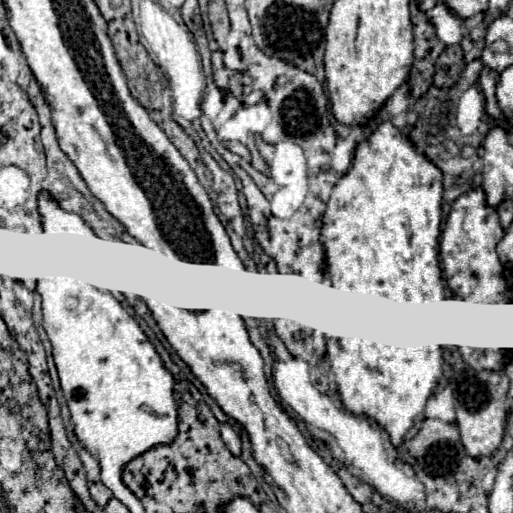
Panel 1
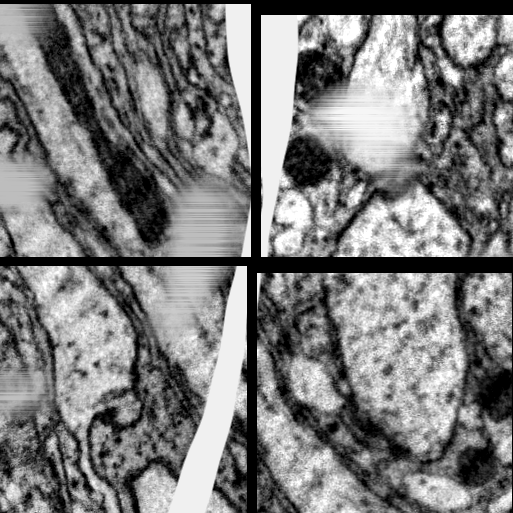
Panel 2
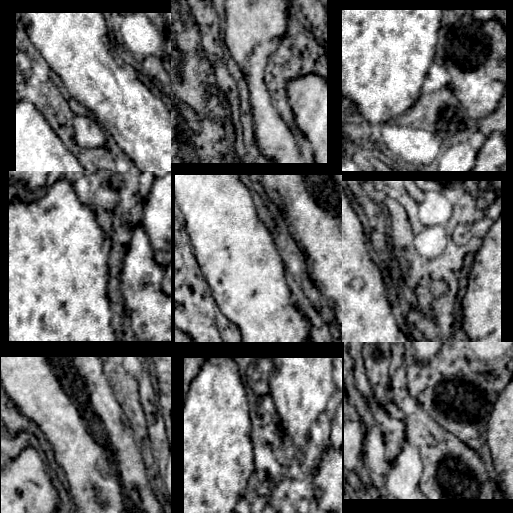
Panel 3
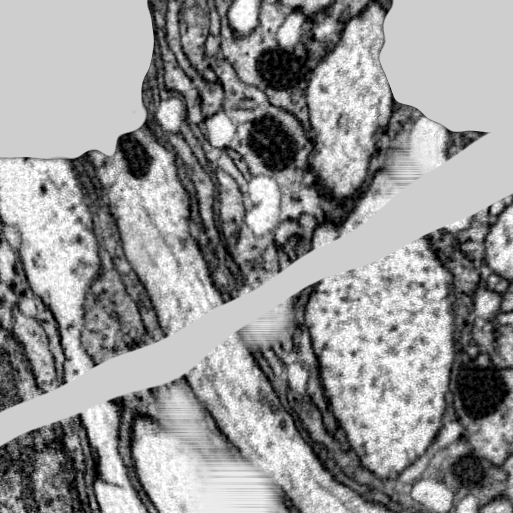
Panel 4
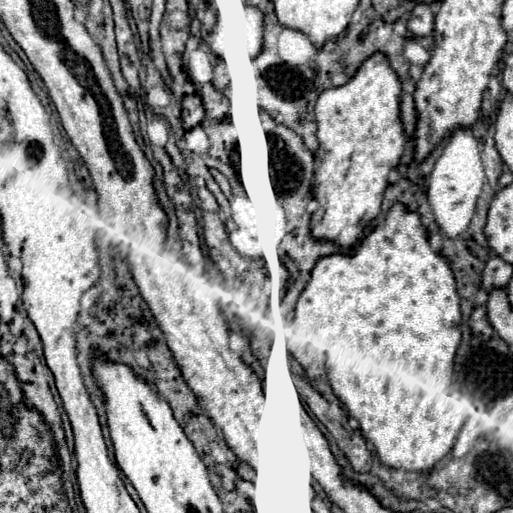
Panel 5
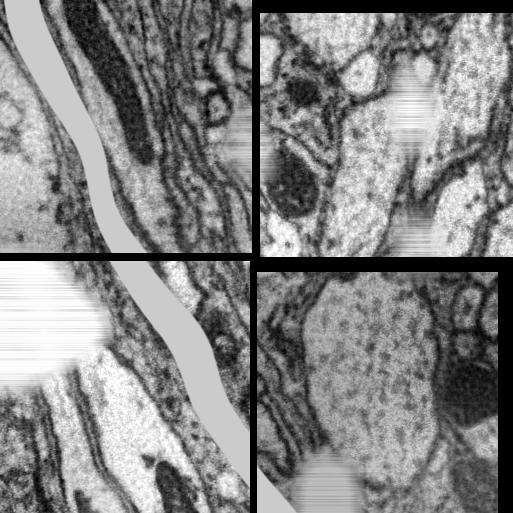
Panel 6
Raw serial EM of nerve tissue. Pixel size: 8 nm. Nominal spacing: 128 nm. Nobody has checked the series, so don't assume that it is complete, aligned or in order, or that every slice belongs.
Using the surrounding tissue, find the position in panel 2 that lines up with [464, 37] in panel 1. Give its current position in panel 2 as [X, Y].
[470, 66]

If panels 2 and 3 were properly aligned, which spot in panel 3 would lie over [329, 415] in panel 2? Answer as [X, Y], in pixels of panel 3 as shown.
[163, 68]

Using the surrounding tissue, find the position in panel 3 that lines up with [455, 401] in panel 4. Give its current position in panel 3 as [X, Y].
[444, 58]

